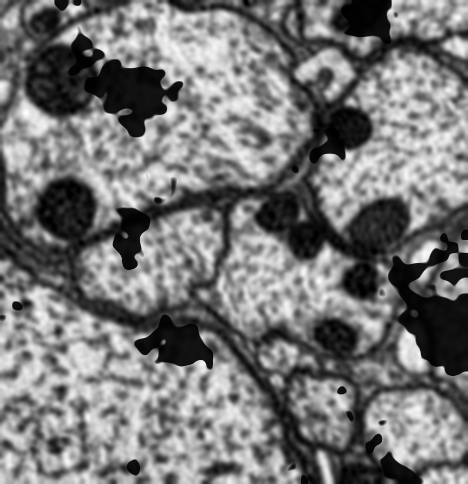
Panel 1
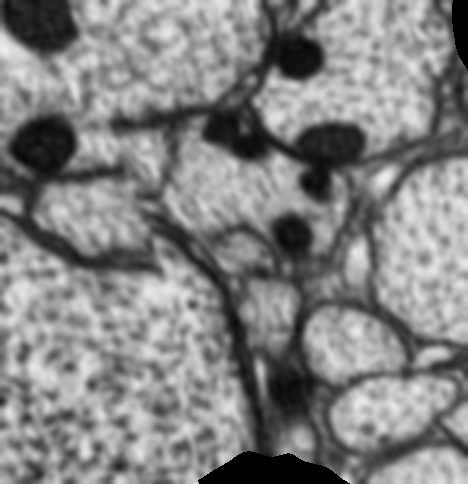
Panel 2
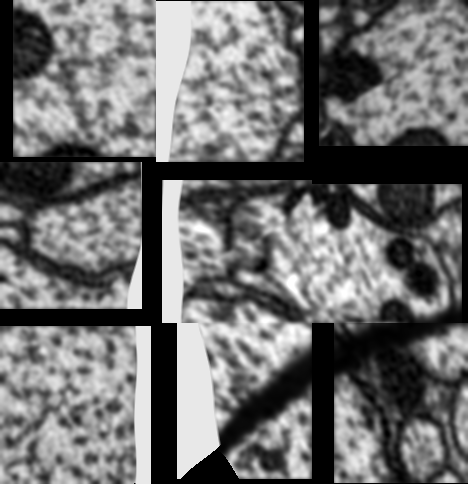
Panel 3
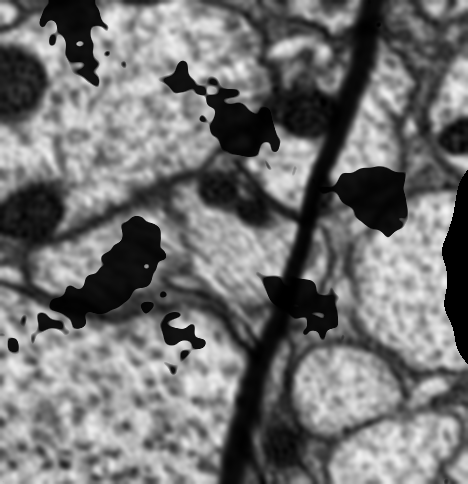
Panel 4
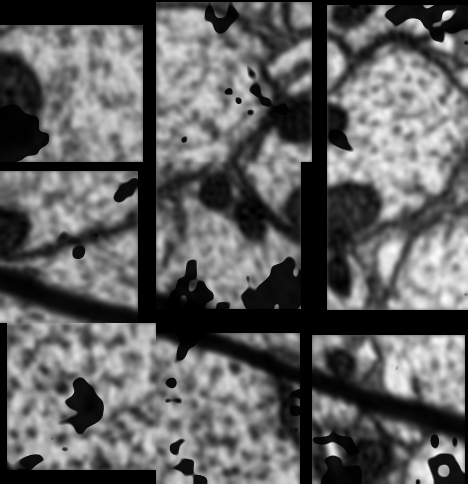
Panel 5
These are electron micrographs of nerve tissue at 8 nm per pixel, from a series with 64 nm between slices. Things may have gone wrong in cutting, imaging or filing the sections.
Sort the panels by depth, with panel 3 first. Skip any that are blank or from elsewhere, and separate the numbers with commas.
3, 4, 2, 1, 5

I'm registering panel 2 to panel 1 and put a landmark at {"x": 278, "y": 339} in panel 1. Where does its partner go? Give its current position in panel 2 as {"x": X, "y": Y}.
{"x": 241, "y": 243}

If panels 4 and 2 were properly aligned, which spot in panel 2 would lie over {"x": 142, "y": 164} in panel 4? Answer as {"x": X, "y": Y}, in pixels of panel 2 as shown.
{"x": 167, "y": 84}

